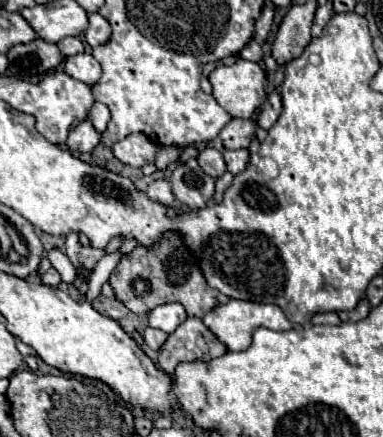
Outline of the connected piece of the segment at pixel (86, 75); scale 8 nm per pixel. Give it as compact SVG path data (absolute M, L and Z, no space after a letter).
M77 53L65 59L65 73L87 85L93 85L101 77L101 65L91 53Z

